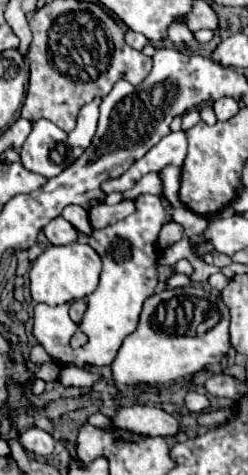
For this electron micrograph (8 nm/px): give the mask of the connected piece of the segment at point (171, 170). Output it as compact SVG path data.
M166 165L160 173L162 185L164 185L164 195L166 199L174 205L174 207L186 207L180 199L180 183L182 183L182 167L174 167L174 165Z

